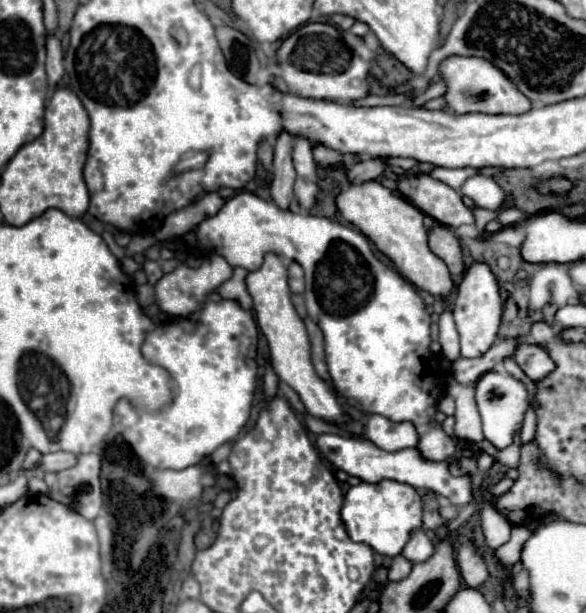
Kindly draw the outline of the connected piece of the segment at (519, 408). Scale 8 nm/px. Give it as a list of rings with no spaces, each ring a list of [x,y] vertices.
[[[488,371],[476,381],[474,391],[476,391],[476,395],[474,395],[476,397],[476,405],[478,405],[478,411],[480,411],[480,417],[482,417],[484,437],[496,449],[510,447],[514,443],[516,435],[520,433],[522,423],[524,423],[524,415],[526,415],[526,411],[530,407],[530,395],[528,395],[526,385],[522,381],[518,381],[518,379],[514,379],[508,373]]]

